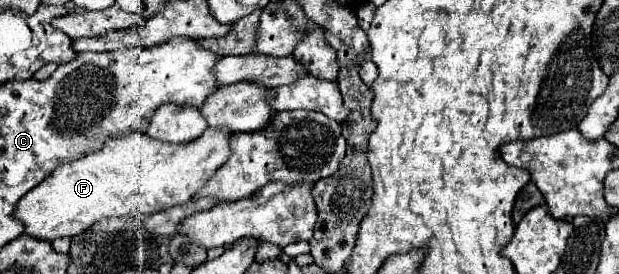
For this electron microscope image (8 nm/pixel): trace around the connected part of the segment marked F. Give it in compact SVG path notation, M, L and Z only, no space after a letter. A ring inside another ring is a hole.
M208 127L194 143L164 143L150 139L144 131L130 131L120 137L112 137L96 153L90 153L78 161L60 165L38 187L30 189L16 207L18 219L22 219L30 237L54 241L58 237L74 237L96 221L106 217L130 215L140 211L142 215L156 213L192 199L206 179L226 163L230 157L232 131L226 127Z

